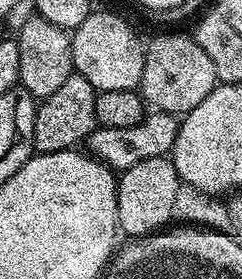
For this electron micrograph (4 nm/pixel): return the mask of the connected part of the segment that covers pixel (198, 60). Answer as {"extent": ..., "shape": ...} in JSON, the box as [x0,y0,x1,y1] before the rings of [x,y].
{"extent":[140,33,220,115],"shape":[[[162,33],[144,45],[144,71],[140,92],[147,106],[163,113],[185,115],[192,107],[204,103],[208,95],[220,84],[216,67],[208,59],[208,51],[200,47],[193,36],[186,33]]]}

